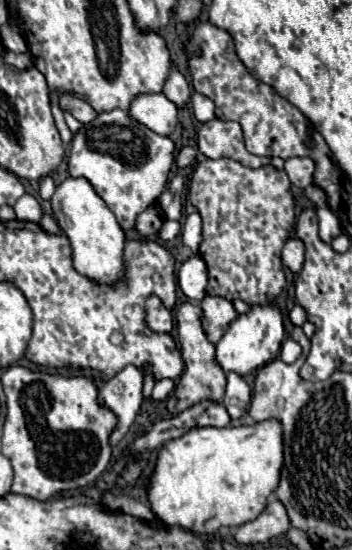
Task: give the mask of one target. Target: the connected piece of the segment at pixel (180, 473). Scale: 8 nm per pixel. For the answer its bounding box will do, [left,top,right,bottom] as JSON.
[148,419,282,533]

